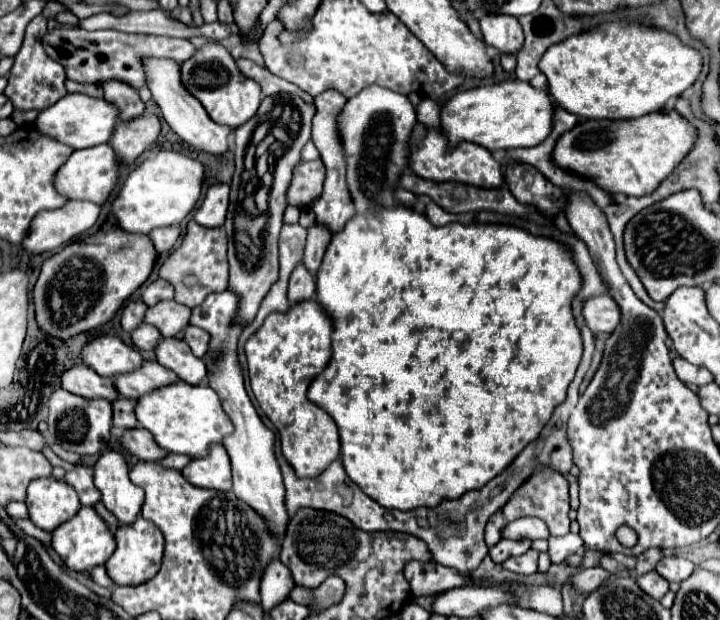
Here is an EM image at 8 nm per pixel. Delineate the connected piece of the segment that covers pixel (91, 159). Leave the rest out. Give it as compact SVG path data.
M98 144L92 148L76 150L68 158L68 162L56 174L56 188L64 196L68 196L68 200L90 200L90 202L102 206L108 200L108 196L112 194L112 190L118 186L120 174L122 174L122 164L120 164L116 152L112 150L112 146Z

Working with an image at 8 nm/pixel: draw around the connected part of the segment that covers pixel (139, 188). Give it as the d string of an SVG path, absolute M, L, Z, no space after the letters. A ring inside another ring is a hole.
M162 150L128 174L118 198L112 202L112 212L118 218L118 226L126 232L148 234L158 226L178 226L194 210L202 192L202 182L202 162L180 152Z

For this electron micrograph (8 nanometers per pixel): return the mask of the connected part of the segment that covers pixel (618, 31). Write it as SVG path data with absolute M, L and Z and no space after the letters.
M610 22L550 46L540 60L540 70L548 78L548 94L566 112L588 120L630 120L662 110L670 98L690 88L702 70L702 56L670 32L650 30L640 22Z

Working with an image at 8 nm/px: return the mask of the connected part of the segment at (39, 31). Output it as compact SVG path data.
M40 14L34 20L30 20L30 24L26 26L26 36L24 36L24 44L20 48L20 52L14 58L14 66L10 70L10 78L8 78L8 86L4 90L4 94L14 102L16 110L46 110L52 104L56 104L62 96L66 96L66 72L64 68L50 60L48 54L42 48L42 34L46 34L46 18Z

